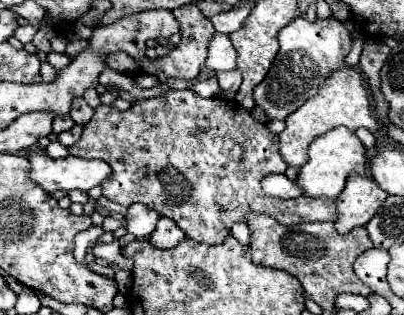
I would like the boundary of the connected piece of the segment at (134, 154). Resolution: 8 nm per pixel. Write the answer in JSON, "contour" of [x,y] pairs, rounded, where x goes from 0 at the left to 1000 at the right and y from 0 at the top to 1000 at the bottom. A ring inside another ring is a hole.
{"contour":[[[421,286],[391,311],[371,311],[371,317],[337,317],[317,349],[297,356],[287,349],[282,337],[248,337],[228,381],[208,400],[208,419],[198,432],[198,444],[168,470],[168,489],[173,495],[198,495],[198,502],[248,502],[257,514],[272,521],[277,533],[277,552],[262,565],[262,578],[252,578],[252,616],[277,635],[277,641],[292,641],[302,654],[322,654],[332,641],[347,641],[347,648],[361,648],[381,667],[391,667],[396,686],[411,686],[421,698],[431,698],[465,756],[485,762],[485,768],[505,768],[505,775],[550,775],[564,749],[569,749],[569,724],[584,711],[584,705],[609,705],[609,679],[619,673],[649,673],[649,679],[663,679],[663,686],[678,686],[693,711],[748,711],[748,705],[827,705],[832,698],[832,654],[822,635],[812,629],[738,629],[738,635],[693,635],[693,629],[668,629],[649,610],[649,590],[644,590],[644,571],[663,552],[698,552],[708,546],[713,521],[698,508],[693,483],[688,483],[688,432],[673,425],[658,394],[644,394],[634,387],[619,356],[604,343],[604,337],[589,337],[584,324],[564,324],[564,317],[550,317],[550,311],[500,311],[490,298],[480,298],[475,286]]]}

